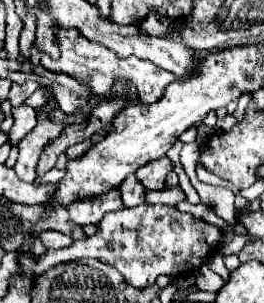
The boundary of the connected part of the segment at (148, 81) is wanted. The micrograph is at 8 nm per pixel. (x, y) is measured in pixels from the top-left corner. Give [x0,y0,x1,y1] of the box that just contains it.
[30,27,174,105]

